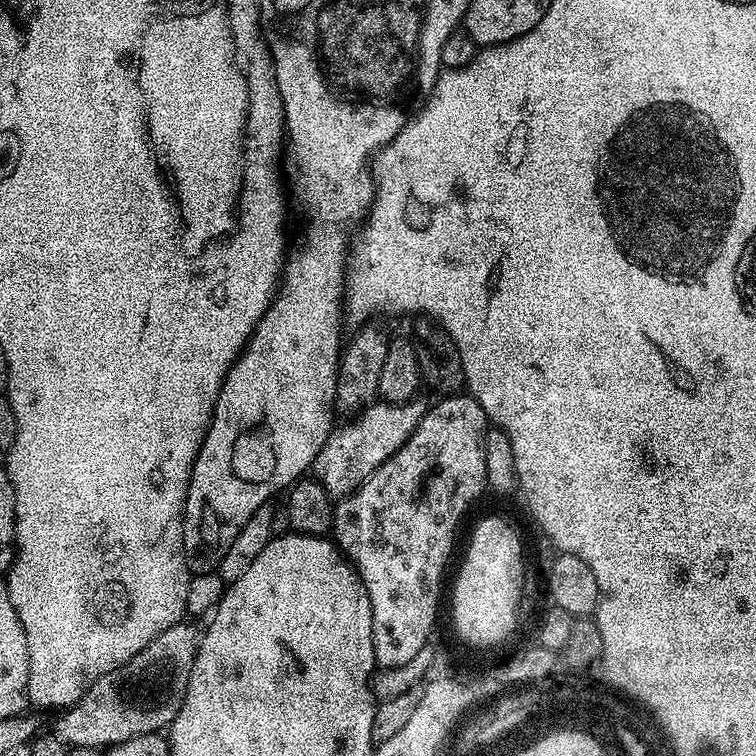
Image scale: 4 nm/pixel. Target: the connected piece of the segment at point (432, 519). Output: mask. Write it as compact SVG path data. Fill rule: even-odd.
M471 394L445 395L425 411L412 437L389 460L335 505L331 535L356 569L370 598L374 654L381 669L407 669L408 663L428 644L440 608L440 583L456 540L456 527L464 511L486 488L484 437L489 424L482 406Z

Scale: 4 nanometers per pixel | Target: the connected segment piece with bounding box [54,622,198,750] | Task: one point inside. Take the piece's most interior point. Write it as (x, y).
(141, 697)

